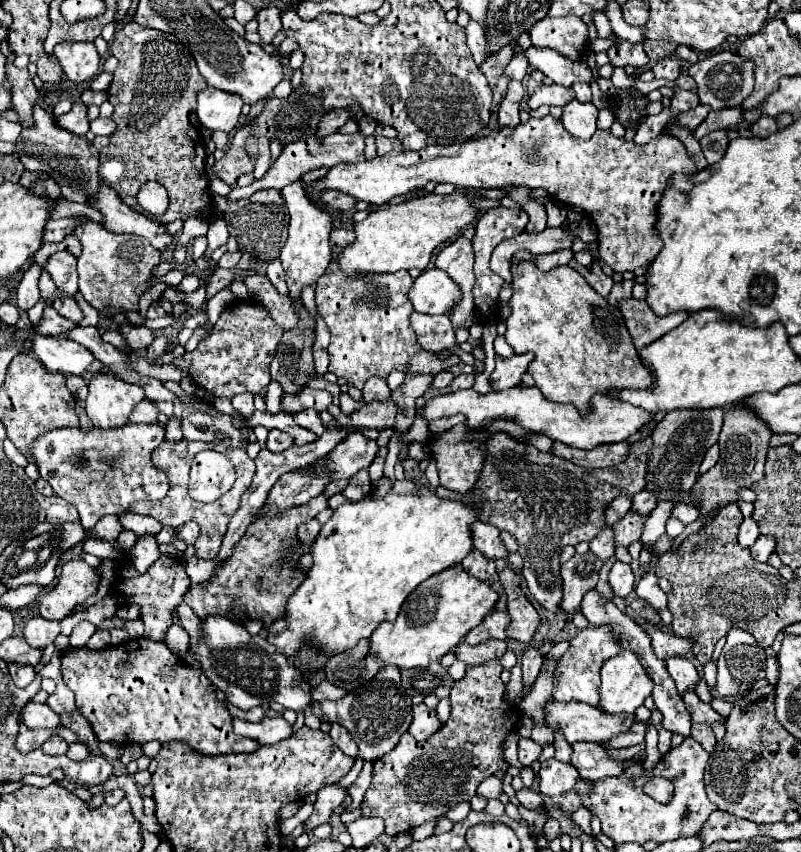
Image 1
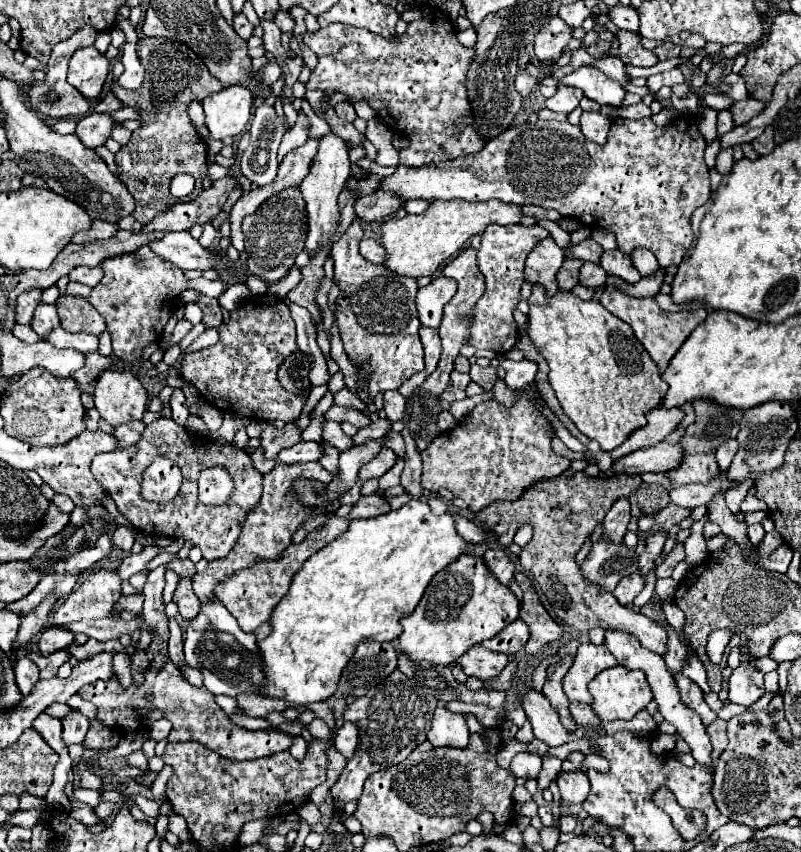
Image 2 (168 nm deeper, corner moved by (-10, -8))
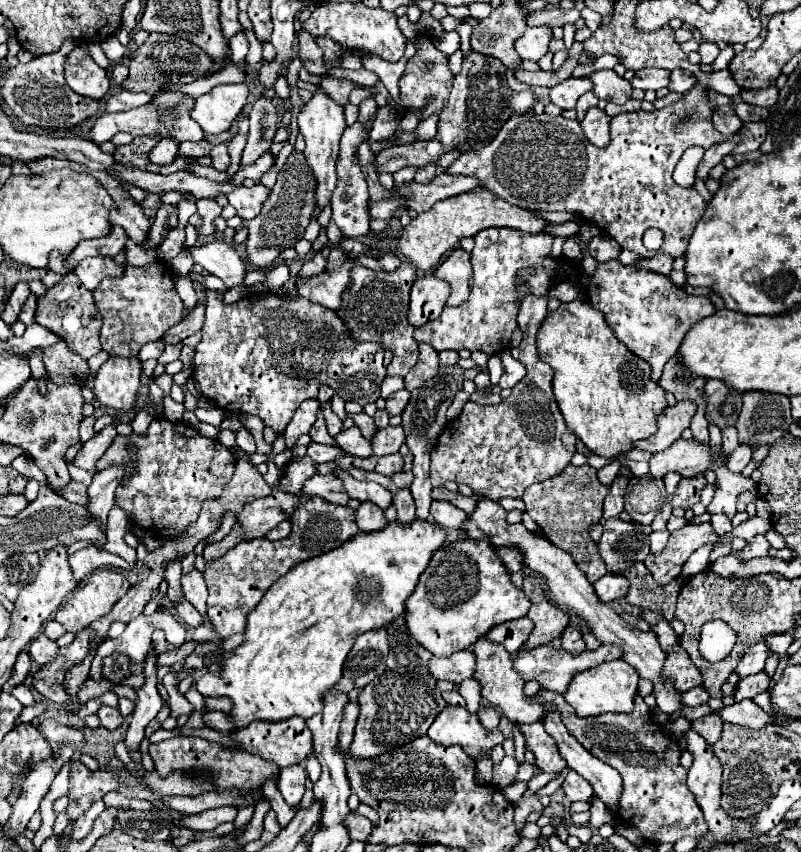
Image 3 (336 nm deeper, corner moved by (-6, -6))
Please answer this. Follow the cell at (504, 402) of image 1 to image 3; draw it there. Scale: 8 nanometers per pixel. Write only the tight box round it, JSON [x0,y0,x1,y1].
[634,401,696,453]

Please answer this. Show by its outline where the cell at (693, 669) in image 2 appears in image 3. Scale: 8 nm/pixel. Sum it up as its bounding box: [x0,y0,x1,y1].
[650,621,678,651]

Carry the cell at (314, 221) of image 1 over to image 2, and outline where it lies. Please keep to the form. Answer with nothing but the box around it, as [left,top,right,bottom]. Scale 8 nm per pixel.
[300,133,352,257]

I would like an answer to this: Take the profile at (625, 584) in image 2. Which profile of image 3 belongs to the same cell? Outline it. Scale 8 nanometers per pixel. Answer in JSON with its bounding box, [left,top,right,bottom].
[594,573,628,603]

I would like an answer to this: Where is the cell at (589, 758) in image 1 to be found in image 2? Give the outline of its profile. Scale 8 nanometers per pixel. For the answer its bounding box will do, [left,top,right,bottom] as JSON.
[562,751,586,771]

